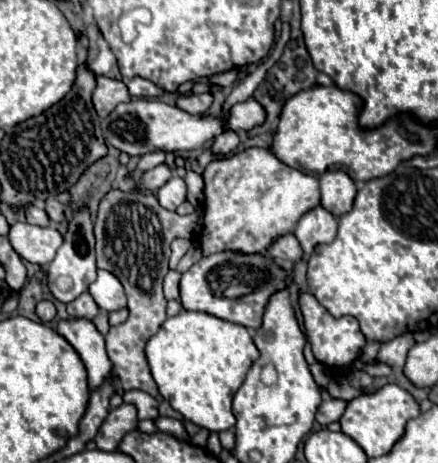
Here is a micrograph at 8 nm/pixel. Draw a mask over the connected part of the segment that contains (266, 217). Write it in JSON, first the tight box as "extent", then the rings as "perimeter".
{"extent":[198,149,320,255],"perimeter":[[[246,149],[228,157],[212,159],[202,175],[204,187],[204,231],[198,235],[198,245],[204,255],[214,251],[262,251],[266,243],[282,231],[294,231],[298,219],[320,205],[318,179],[282,163],[270,149]]]}

